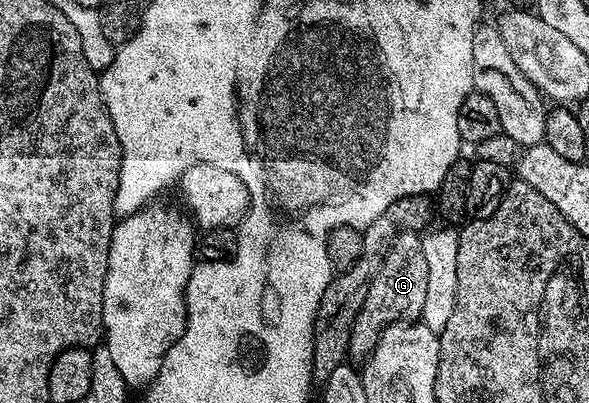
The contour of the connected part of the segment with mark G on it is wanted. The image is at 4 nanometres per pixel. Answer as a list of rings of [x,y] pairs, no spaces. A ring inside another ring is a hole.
[[[419,233],[400,234],[388,247],[388,255],[384,257],[382,268],[372,278],[370,292],[366,292],[366,304],[362,304],[362,312],[358,312],[358,320],[354,320],[354,328],[350,332],[348,358],[363,360],[371,354],[378,344],[382,332],[396,322],[409,323],[420,318],[422,304],[426,304],[426,255],[422,252],[423,237]]]

